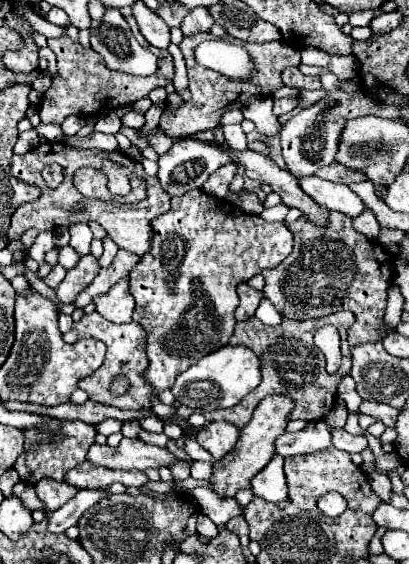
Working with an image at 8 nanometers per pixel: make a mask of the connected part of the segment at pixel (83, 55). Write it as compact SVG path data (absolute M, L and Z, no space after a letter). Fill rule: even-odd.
M68 36L48 40L56 58L60 78L54 80L54 86L44 94L40 102L40 120L62 124L70 114L76 116L98 116L104 108L114 110L122 104L136 102L138 98L148 96L154 88L166 88L174 80L174 60L168 50L150 50L158 56L158 72L150 76L132 76L124 72L112 72L94 50L82 48L78 42L72 42Z

